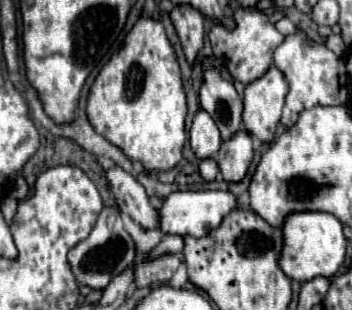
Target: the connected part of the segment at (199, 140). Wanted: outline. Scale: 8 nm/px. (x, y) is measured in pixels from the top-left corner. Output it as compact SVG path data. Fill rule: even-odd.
M200 109L194 117L194 123L190 129L190 145L192 145L194 153L198 155L198 159L212 157L222 145L220 131L218 131L214 119L204 109Z

